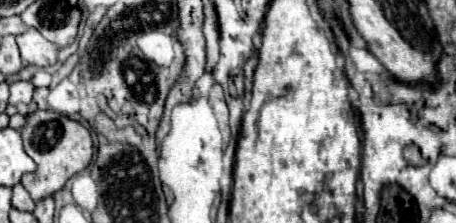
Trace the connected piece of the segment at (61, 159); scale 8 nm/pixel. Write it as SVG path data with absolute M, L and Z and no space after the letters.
M34 111L26 117L26 125L20 129L24 151L36 161L38 169L34 173L26 173L22 177L24 189L30 193L34 201L48 197L64 187L64 183L84 171L88 163L92 161L92 137L86 127L82 127L78 121L72 121L60 113L54 111Z

